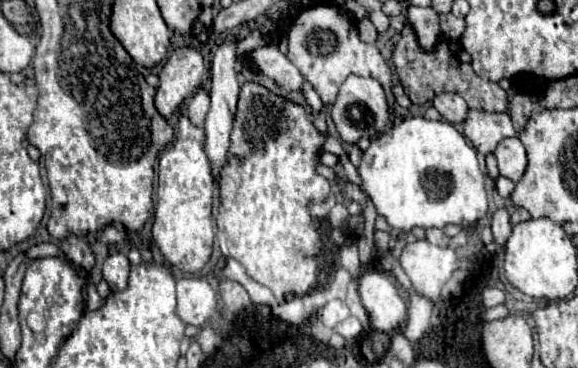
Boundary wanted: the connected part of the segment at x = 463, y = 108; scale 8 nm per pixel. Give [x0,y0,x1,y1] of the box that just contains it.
[433,93,469,123]

